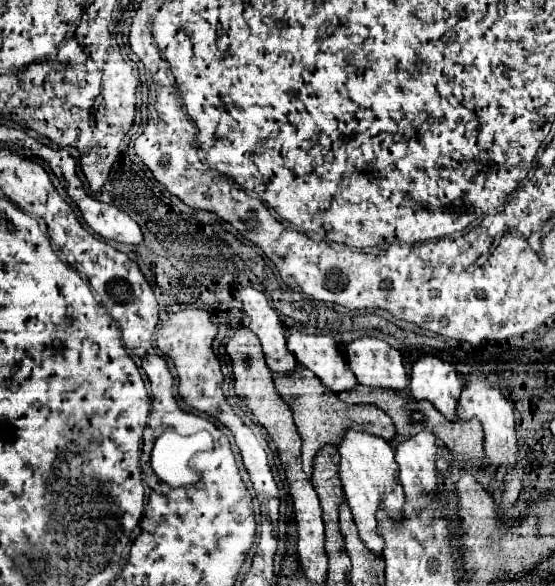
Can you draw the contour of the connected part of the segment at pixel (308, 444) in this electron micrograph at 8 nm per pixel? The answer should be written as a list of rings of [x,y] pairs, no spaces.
[[[297,365],[297,373],[293,377],[281,377],[275,375],[275,389],[281,395],[281,399],[289,405],[289,409],[293,411],[295,417],[295,425],[297,431],[303,439],[303,471],[307,475],[307,479],[311,479],[313,473],[313,459],[319,453],[319,449],[323,445],[339,445],[345,431],[347,429],[359,429],[359,431],[367,431],[371,435],[383,437],[385,441],[393,441],[395,439],[395,425],[391,421],[391,417],[387,417],[387,413],[379,411],[373,405],[347,405],[343,401],[339,401],[339,397],[335,393],[331,393],[309,369],[305,369],[303,365]]]

